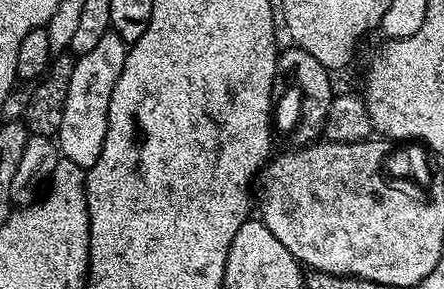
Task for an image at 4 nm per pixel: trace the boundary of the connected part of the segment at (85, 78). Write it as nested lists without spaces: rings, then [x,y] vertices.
[[[108,32],[99,39],[93,50],[80,54],[74,60],[71,71],[71,87],[67,87],[67,99],[63,107],[63,123],[59,123],[59,131],[55,140],[64,160],[75,163],[81,170],[87,171],[99,159],[99,151],[103,151],[103,139],[107,139],[107,119],[110,117],[111,91],[115,91],[115,83],[123,71],[123,63],[127,52],[127,42],[115,32]]]

